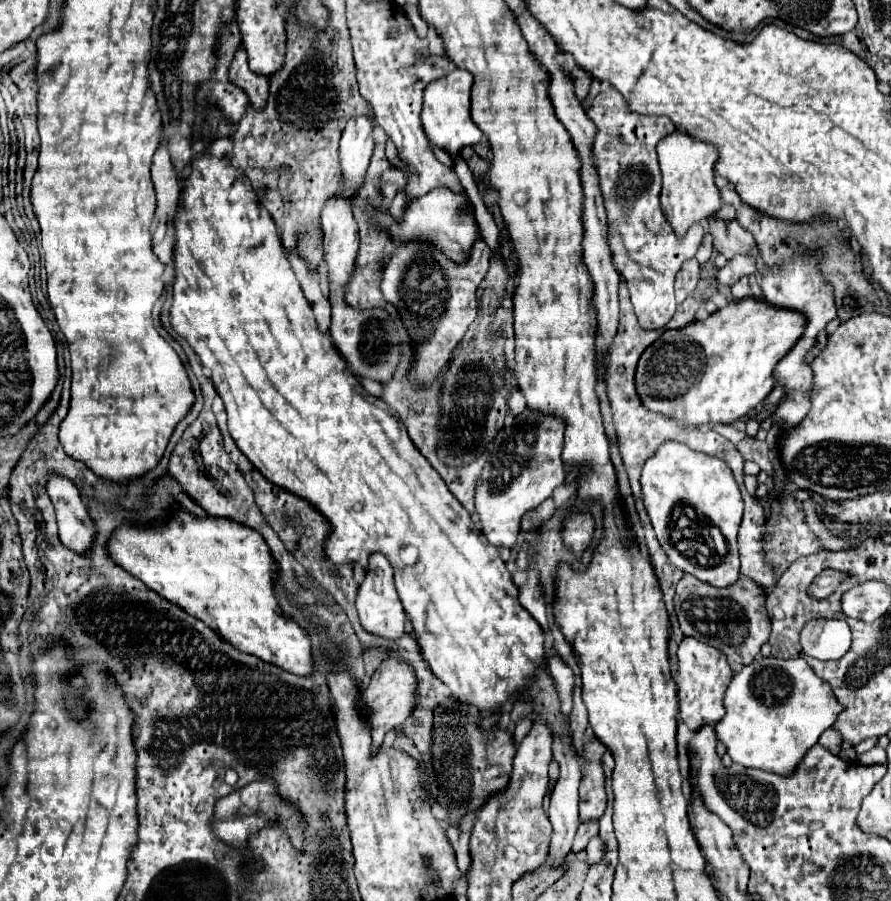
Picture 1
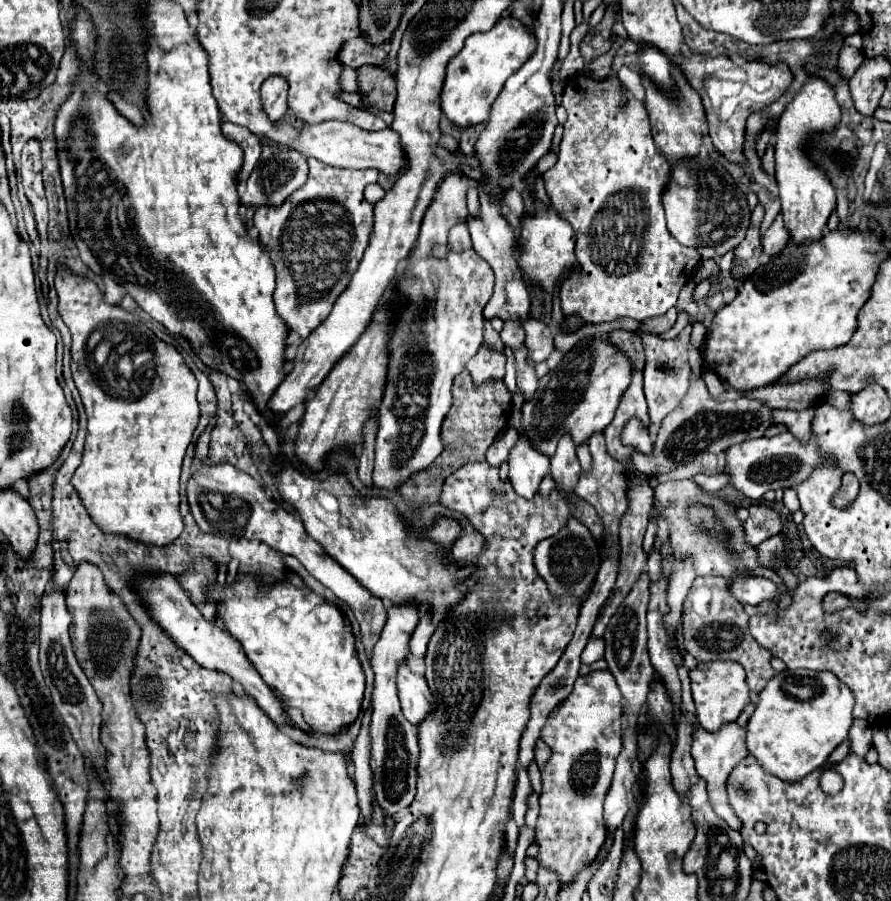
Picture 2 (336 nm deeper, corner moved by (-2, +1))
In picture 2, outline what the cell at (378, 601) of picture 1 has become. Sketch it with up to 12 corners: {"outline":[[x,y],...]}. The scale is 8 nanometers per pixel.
{"outline":[[408,661],[396,671],[404,717],[418,725],[434,707],[422,675]]}

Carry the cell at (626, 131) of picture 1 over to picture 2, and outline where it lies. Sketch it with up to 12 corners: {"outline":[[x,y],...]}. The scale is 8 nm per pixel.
{"outline":[[616,75],[564,85],[542,175],[576,231],[562,313],[664,315],[700,253]]}

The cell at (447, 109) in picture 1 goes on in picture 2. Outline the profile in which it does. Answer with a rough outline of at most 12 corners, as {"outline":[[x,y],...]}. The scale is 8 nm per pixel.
{"outline":[[514,17],[450,59],[440,109],[456,127],[488,121],[536,37]]}

